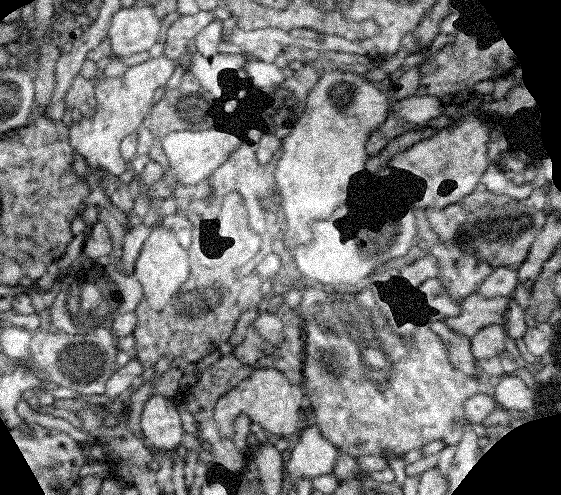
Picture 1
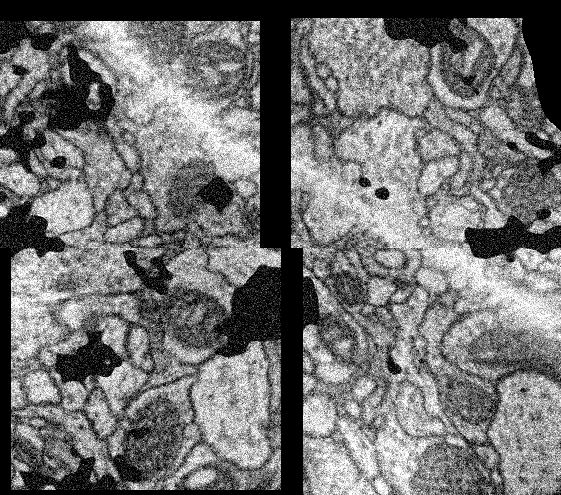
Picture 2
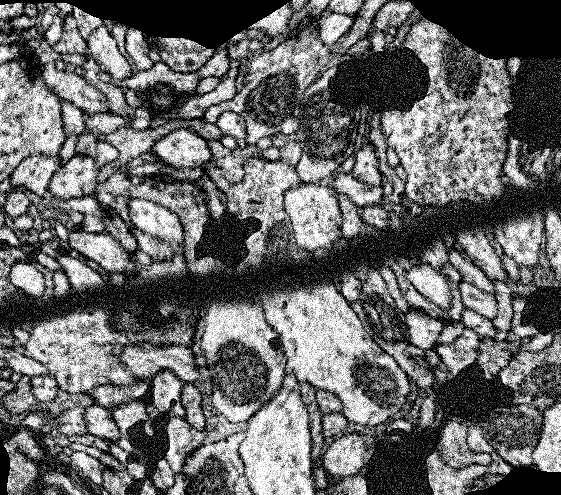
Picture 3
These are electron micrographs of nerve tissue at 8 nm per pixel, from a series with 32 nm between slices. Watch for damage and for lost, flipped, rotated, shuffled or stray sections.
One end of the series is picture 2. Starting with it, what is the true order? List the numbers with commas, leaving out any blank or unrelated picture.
2, 3, 1

